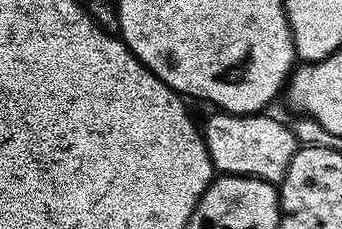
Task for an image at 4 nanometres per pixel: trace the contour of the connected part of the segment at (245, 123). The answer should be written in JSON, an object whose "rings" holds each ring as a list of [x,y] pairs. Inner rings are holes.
{"rings":[[[216,111],[202,125],[203,141],[217,172],[227,176],[260,178],[278,185],[287,173],[292,155],[300,147],[295,135],[280,121],[261,114]]]}

